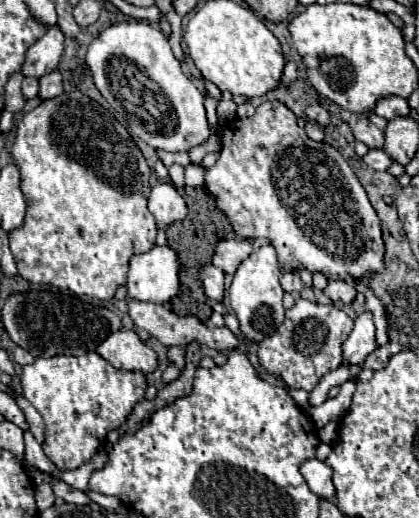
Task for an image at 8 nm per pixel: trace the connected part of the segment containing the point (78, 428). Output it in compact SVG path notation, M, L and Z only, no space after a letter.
M85 353L83 357L73 355L55 355L55 357L39 357L35 363L25 365L21 371L21 387L25 399L43 415L47 425L47 439L43 451L59 469L77 469L85 465L101 447L109 429L119 427L127 415L131 413L133 405L139 403L145 395L145 375L137 371L121 371L107 363L99 353Z

